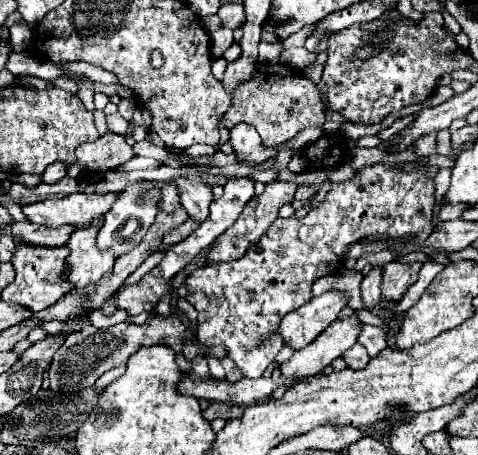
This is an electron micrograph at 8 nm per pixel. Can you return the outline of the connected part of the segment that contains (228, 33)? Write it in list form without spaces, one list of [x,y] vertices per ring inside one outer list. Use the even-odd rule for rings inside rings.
[[[224,26],[220,30],[216,30],[216,32],[210,34],[210,50],[212,50],[214,56],[222,56],[230,48],[232,42],[234,42],[232,30],[228,30]]]

